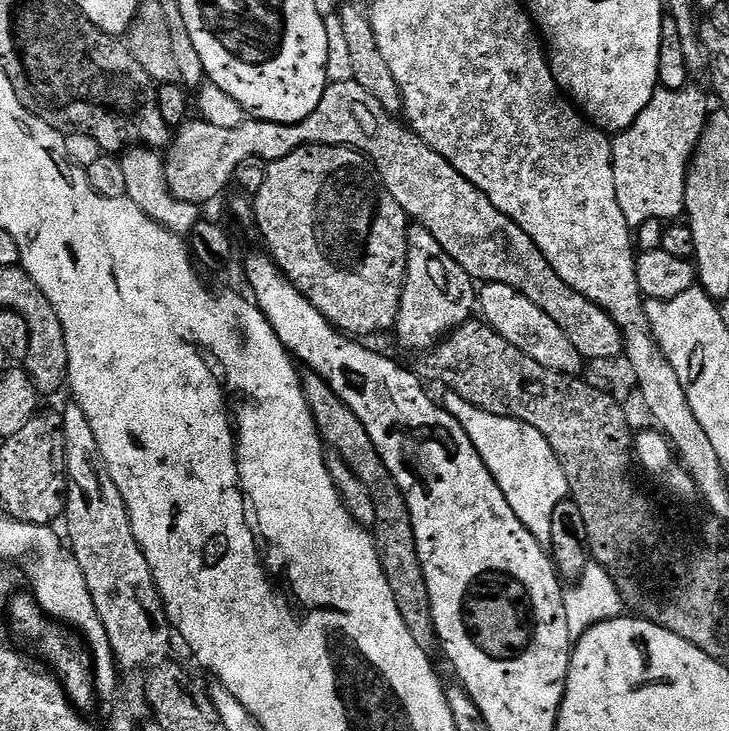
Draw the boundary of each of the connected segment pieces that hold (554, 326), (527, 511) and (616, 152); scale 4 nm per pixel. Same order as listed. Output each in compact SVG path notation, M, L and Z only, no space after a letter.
M484 284L478 292L478 312L485 324L493 328L510 346L518 346L522 354L534 358L541 366L560 372L564 376L579 377L580 372L586 367L584 357L578 354L574 342L562 334L562 326L546 314L546 310L538 310L526 294L514 290L514 286L502 286L501 284Z
M445 391L443 395L442 407L466 430L482 462L498 482L506 502L510 502L510 510L514 510L522 526L534 534L538 543L548 546L551 542L550 516L554 508L569 495L566 474L562 474L558 458L554 450L550 450L550 442L546 442L546 438L542 438L534 426L510 416L483 412L453 392Z
M695 86L686 87L678 92L658 88L651 96L646 110L642 110L642 114L632 123L632 127L619 133L612 140L614 186L618 194L618 206L622 206L622 214L629 226L639 226L651 220L672 222L685 215L685 178L697 142L704 132L707 117L706 96Z

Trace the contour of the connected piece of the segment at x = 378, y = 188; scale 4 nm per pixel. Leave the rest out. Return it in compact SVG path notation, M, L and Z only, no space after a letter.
M308 144L304 148L286 154L286 158L271 161L266 170L266 182L262 182L262 190L258 190L258 194L254 197L254 224L255 227L260 227L260 236L264 239L265 244L263 247L266 249L267 255L272 257L276 267L331 322L333 328L352 338L372 336L375 332L386 331L387 328L388 331L395 329L404 289L406 262L408 261L410 221L402 210L402 206L398 206L398 202L394 202L392 195L384 189L375 168L356 149L345 148L339 144Z

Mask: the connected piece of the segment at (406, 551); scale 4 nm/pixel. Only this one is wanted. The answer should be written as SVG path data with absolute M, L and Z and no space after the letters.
M316 372L303 373L302 387L320 439L335 455L344 459L346 466L350 466L350 470L358 474L366 490L370 490L377 522L374 529L376 553L378 562L382 562L382 574L386 578L386 586L390 586L390 594L394 594L394 606L398 606L398 614L402 614L402 622L406 622L406 630L410 630L410 638L418 642L423 652L435 653L438 648L436 627L406 498L402 490L398 490L398 482L394 482L390 470L386 470L374 442L370 442L370 434L366 434L366 426L362 426L354 410L350 410L350 406L346 406L346 402L342 402L342 398L338 398L338 394L334 394L331 386Z

